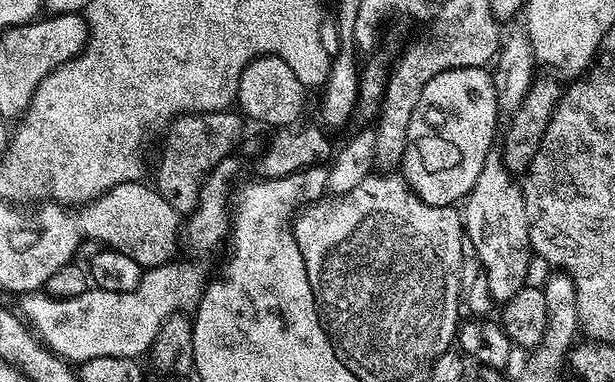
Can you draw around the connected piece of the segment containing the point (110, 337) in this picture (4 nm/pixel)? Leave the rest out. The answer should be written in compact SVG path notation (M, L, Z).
M172 261L144 270L139 286L129 292L111 292L89 287L86 293L77 293L74 297L48 297L48 292L45 291L24 294L20 298L19 313L31 326L32 332L57 356L69 363L105 357L137 359L150 350L169 316L176 312L191 313L196 310L208 281L209 274L207 275L205 266L193 261L181 264L179 261Z

